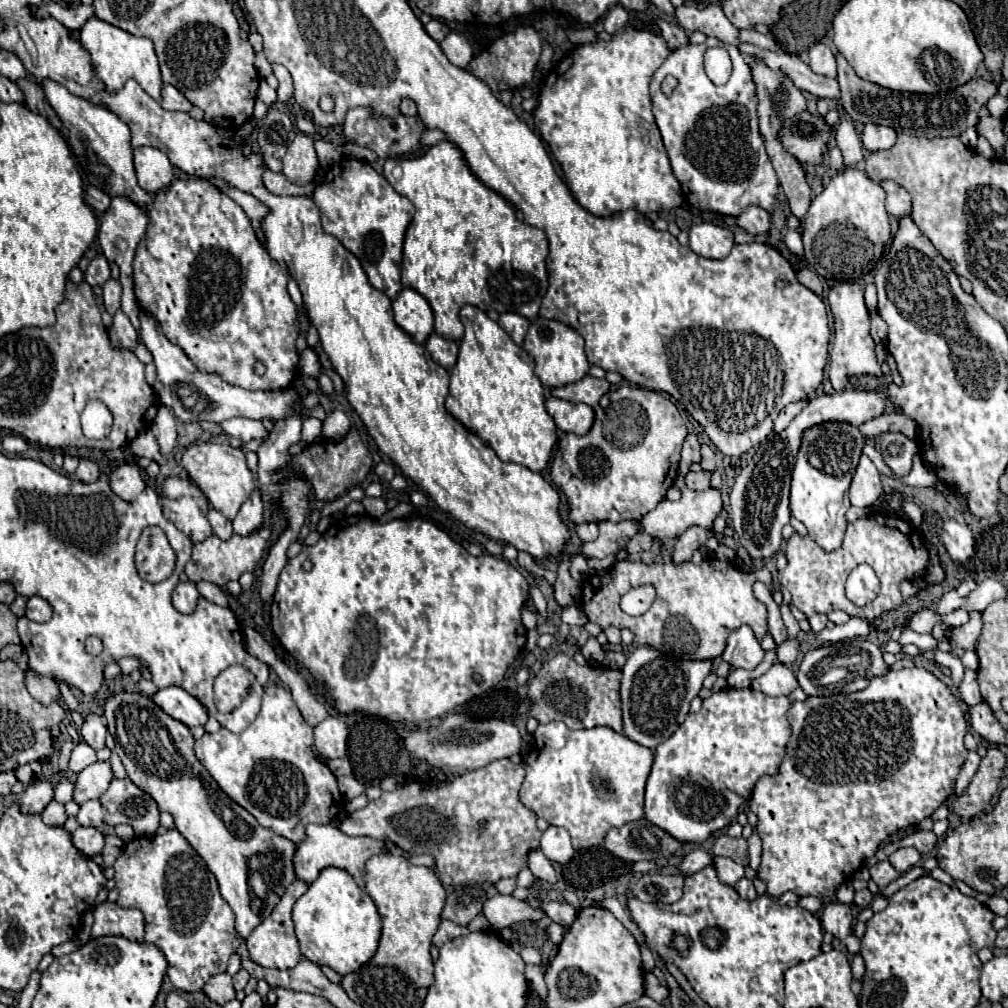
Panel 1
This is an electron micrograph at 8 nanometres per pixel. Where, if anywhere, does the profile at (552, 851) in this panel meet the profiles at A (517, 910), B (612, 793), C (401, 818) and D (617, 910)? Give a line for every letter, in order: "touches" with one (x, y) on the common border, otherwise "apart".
A: apart
B: touches (567, 832)
C: touches (539, 839)
D: apart

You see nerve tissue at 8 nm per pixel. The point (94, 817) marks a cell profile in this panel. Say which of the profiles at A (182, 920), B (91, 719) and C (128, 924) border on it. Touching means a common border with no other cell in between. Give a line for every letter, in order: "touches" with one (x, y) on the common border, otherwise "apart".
A: apart
B: apart
C: apart

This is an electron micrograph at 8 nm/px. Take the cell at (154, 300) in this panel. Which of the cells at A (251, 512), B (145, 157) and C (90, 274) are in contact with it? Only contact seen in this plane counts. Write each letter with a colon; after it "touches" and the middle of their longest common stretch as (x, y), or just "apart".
A: apart
B: touches (165, 187)
C: apart

